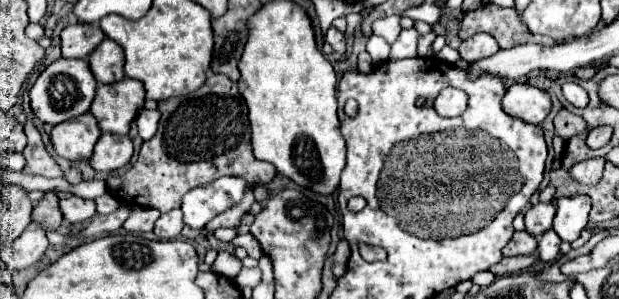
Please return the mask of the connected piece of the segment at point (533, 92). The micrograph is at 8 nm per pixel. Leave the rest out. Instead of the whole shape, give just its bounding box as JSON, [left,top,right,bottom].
[503,82,551,124]

